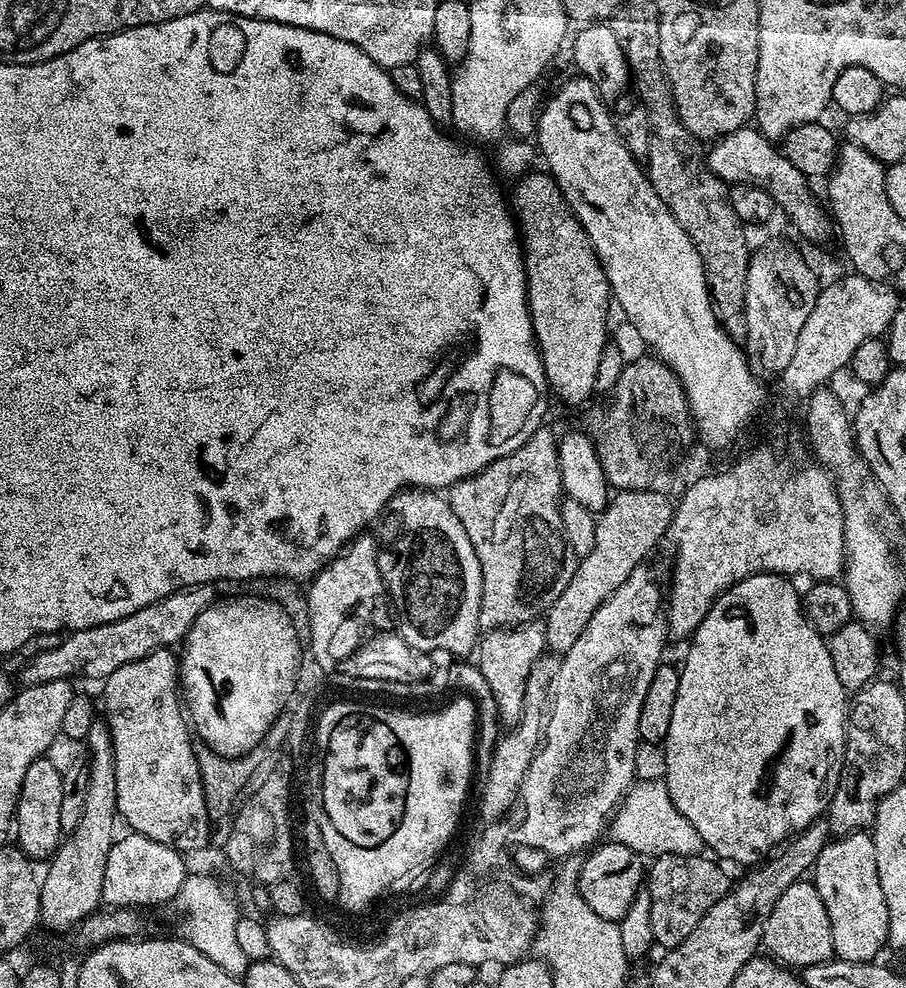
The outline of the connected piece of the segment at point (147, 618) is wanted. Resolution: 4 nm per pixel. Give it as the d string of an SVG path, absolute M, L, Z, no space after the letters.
M195 584L158 602L150 602L150 606L134 610L134 614L126 614L126 618L118 618L114 622L90 626L77 632L69 631L61 644L38 653L21 670L19 683L24 686L45 684L55 680L72 680L76 676L103 682L110 674L114 674L114 670L118 670L118 666L126 666L126 662L138 662L138 658L146 658L146 654L154 650L179 645L188 635L190 626L194 626L198 614L216 603L217 599L215 584Z

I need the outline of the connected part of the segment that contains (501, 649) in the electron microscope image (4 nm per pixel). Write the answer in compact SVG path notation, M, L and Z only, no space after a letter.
M533 622L514 628L485 631L478 640L478 656L479 652L478 666L482 670L482 678L486 678L494 694L494 702L498 702L501 725L517 725L523 714L527 680L530 678L534 665L541 663L543 656L540 655L546 652L543 623Z

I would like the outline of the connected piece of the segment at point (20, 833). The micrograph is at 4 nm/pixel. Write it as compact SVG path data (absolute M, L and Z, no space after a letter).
M49 758L36 760L26 770L26 778L22 778L20 796L16 800L14 817L14 840L21 850L33 861L47 861L62 843L60 827L62 807L62 782L64 774L61 765L56 765Z

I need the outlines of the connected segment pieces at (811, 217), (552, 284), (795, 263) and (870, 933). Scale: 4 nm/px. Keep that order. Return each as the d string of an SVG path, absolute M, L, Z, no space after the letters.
M745 126L730 134L721 136L706 152L706 163L711 172L731 186L733 184L753 184L772 195L772 204L785 211L791 220L791 227L801 232L808 240L820 246L823 240L833 239L834 221L826 211L825 205L816 201L812 193L809 177L804 176L784 157L771 141L755 126Z
M529 171L529 176L521 175L520 181L516 184L512 196L510 192L510 204L514 209L514 219L518 225L518 231L522 241L522 251L524 253L524 273L528 279L528 313L532 319L532 335L536 341L536 346L540 350L540 361L544 367L544 377L548 379L548 387L551 395L556 396L564 404L584 404L591 398L592 392L597 391L596 379L598 378L598 362L602 358L602 350L605 344L609 343L608 336L608 304L610 308L610 289L608 287L608 279L600 265L600 259L596 256L596 251L592 249L590 238L582 230L582 226L578 222L578 218L568 208L568 204L561 194L559 186L547 171L541 172Z
M776 244L751 253L746 274L744 330L747 351L754 360L756 358L758 368L760 363L761 373L781 374L789 366L802 326L815 306L817 293L818 279L811 263L805 257L803 260L794 249Z
M867 831L846 832L829 839L816 859L814 883L826 906L826 914L830 914L835 955L863 964L875 961L888 942L888 915L886 898L878 882L878 861L874 859L871 835Z

